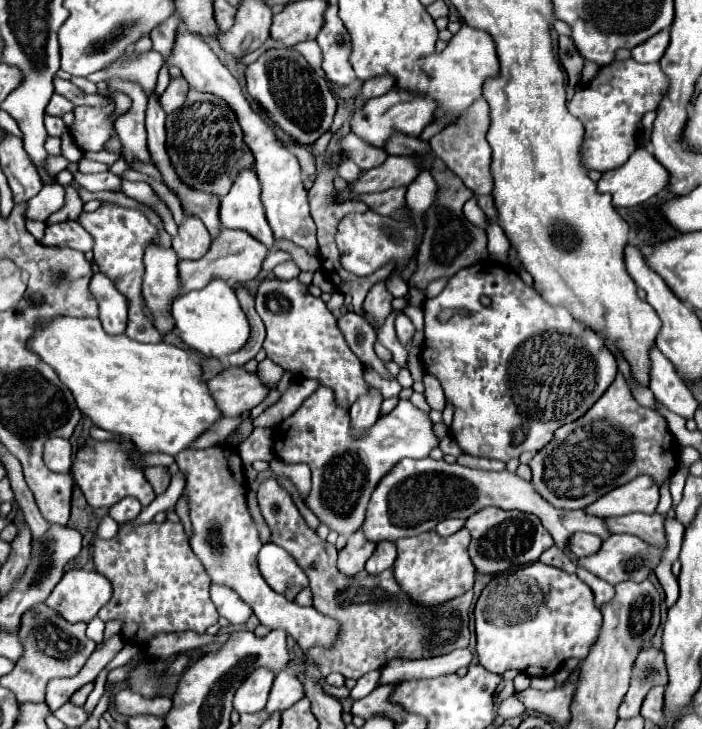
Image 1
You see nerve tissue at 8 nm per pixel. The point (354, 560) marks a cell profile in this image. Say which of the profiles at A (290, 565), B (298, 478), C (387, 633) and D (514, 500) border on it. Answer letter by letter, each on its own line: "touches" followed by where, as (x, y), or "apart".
A: apart
B: apart
C: touches (342, 571)
D: touches (367, 536)

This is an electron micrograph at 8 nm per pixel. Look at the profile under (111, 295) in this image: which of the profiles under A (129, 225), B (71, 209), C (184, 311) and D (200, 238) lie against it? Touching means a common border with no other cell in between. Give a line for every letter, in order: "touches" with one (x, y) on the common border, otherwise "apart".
A: touches (114, 284)
B: apart
C: apart
D: apart

